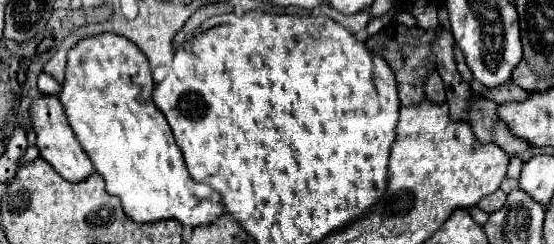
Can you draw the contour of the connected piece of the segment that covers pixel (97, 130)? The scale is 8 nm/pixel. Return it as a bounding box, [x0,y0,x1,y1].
[60,33,226,227]

